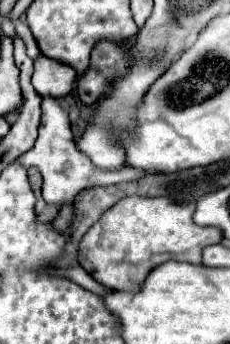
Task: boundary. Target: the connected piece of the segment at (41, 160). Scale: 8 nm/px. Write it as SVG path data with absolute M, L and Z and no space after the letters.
M42 97L42 123L40 123L40 135L36 145L26 151L24 155L18 157L20 165L28 165L36 167L44 179L42 185L42 197L46 203L54 203L54 205L66 205L72 203L72 199L86 187L94 187L94 185L112 185L112 183L122 183L122 181L136 181L142 179L146 175L150 175L150 171L140 171L134 167L124 167L122 171L96 171L92 167L92 163L88 163L86 155L80 155L72 131L70 131L70 121L68 121L68 113L62 109L60 101L56 97Z

